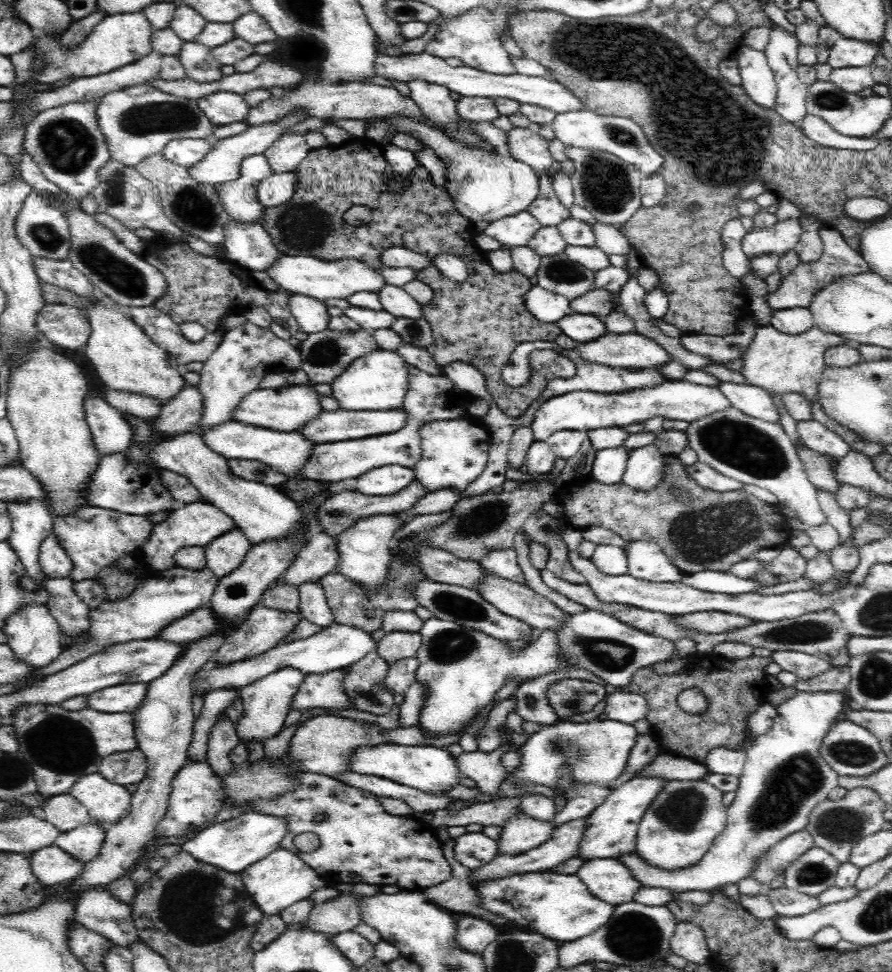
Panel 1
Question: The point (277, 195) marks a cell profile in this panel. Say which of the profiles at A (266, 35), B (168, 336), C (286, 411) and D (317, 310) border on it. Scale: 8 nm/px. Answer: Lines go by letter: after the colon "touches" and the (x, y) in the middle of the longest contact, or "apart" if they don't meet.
A: apart
B: apart
C: apart
D: apart

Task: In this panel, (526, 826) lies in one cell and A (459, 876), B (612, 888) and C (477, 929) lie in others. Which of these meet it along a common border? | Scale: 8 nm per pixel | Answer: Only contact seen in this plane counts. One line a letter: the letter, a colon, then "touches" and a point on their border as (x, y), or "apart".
A: apart
B: apart
C: apart

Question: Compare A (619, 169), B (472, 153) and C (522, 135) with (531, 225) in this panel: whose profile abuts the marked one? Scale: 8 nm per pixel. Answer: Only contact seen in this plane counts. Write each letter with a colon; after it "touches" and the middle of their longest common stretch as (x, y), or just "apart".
A: apart
B: touches (507, 215)
C: apart

